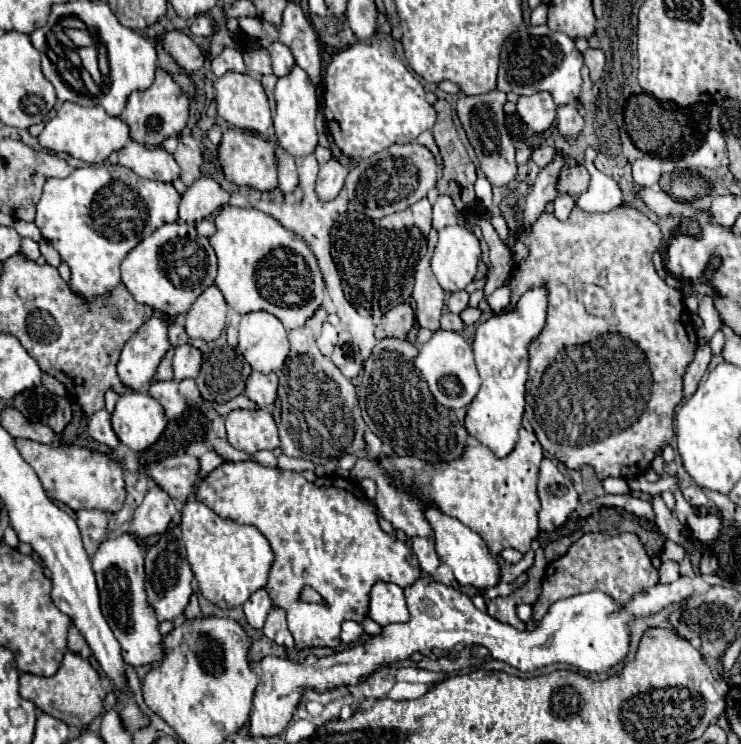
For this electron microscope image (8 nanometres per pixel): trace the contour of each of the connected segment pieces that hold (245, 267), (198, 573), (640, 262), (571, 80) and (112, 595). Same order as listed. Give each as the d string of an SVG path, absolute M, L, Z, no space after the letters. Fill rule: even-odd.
M223 206L215 216L215 228L217 228L215 234L209 238L217 254L215 286L223 292L227 304L237 314L247 314L255 310L271 312L283 322L287 330L303 326L305 320L321 306L323 292L325 292L325 282L313 250L303 240L297 240L291 232L287 232L275 218L255 208Z
M191 498L181 510L181 530L187 560L199 584L199 592L211 604L231 610L241 606L255 590L265 586L269 566L273 562L273 552L257 528L243 526L233 520L223 520L205 504Z
M617 206L605 214L583 212L579 208L573 208L571 216L565 222L557 220L553 214L543 212L531 230L523 230L519 234L519 240L523 240L529 246L531 254L525 262L517 264L511 274L511 304L509 306L515 306L517 298L535 286L547 284L547 288L549 288L547 324L545 324L543 332L539 334L539 342L531 342L531 346L529 346L531 360L529 360L529 380L527 380L527 402L535 412L533 430L535 430L541 446L571 470L581 470L583 466L591 466L599 480L605 480L609 476L633 478L633 476L645 474L651 468L655 454L673 440L673 434L675 434L673 432L673 414L675 414L675 406L679 404L679 400L683 396L683 372L685 372L687 364L691 364L691 356L695 356L695 348L697 348L697 342L693 342L693 338L687 334L683 292L673 286L667 286L667 282L655 272L655 266L653 266L653 254L663 244L663 234L661 234L659 226L653 224L639 210L633 210L627 206Z
M523 26L507 38L501 50L501 64L497 76L497 90L529 96L535 92L549 92L557 106L577 100L581 90L583 54L575 48L575 42L563 32L551 32L547 26Z
M127 532L117 538L107 538L93 556L93 572L101 594L103 616L123 648L123 660L135 668L163 660L163 634L159 632L155 610L147 602L143 556L135 536Z

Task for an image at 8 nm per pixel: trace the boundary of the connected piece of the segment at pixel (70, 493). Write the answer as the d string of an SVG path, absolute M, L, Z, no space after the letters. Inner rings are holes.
M17 438L15 442L25 462L31 464L31 468L37 472L51 500L57 500L69 506L71 510L95 508L109 514L115 514L121 510L127 492L125 492L123 470L119 468L117 462L81 446L47 446L47 444L39 444L25 438Z

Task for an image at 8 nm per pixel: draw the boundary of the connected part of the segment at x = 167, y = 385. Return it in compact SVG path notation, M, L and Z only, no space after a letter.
M175 380L169 382L153 382L149 386L149 394L159 400L159 404L165 410L165 416L169 420L179 418L183 414L183 410L187 408L187 400L181 396L179 392L179 384Z

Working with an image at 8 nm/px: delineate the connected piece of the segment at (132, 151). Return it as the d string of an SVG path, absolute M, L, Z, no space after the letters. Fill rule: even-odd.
M129 142L123 150L119 150L119 164L131 168L137 176L149 180L173 182L179 178L179 166L167 150L149 150L139 142Z

